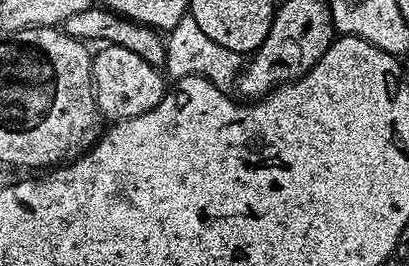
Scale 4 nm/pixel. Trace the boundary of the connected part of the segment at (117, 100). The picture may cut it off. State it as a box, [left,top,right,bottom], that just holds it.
[90,44,168,123]

